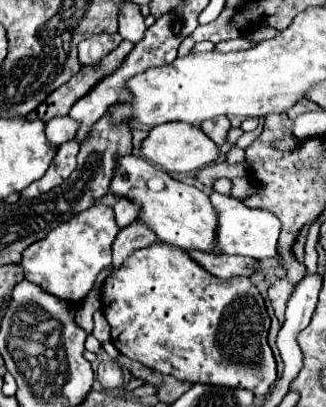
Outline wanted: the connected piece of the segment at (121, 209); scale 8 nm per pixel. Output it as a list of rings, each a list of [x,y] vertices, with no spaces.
[[[119,198],[119,200],[115,202],[113,210],[115,210],[117,224],[119,224],[121,228],[125,228],[125,226],[129,226],[131,222],[137,220],[137,216],[139,216],[139,202],[133,202],[133,200],[129,200],[129,198]]]

